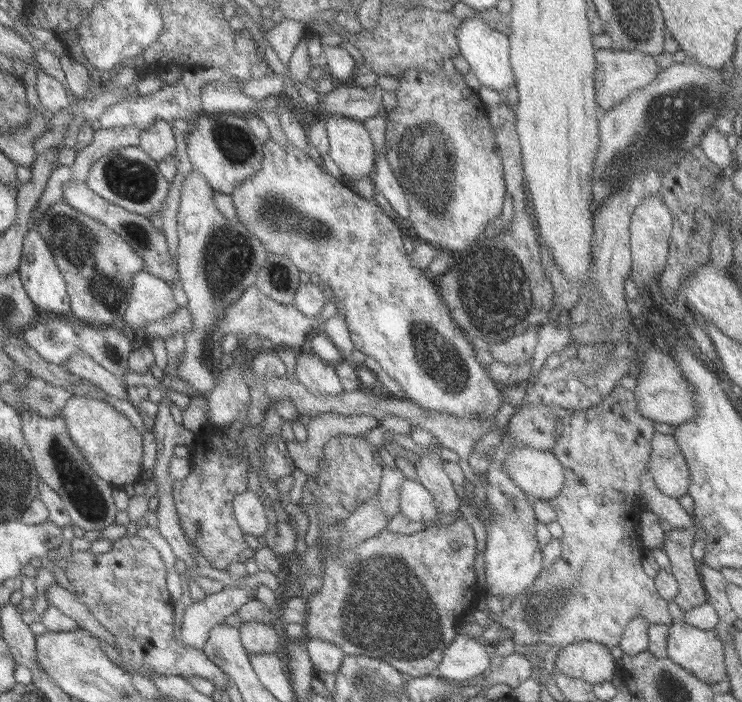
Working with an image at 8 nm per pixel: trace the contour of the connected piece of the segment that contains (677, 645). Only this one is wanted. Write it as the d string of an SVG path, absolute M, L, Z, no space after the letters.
M683 621L671 623L669 632L667 633L667 658L678 664L683 670L690 672L697 680L701 680L708 685L719 682L725 672L725 656L723 656L723 644L719 640L719 636L712 629L701 630L693 627Z

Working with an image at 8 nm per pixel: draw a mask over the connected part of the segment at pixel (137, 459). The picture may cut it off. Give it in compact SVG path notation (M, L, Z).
M73 395L65 402L59 415L65 422L69 440L103 482L117 489L139 480L137 476L141 463L141 434L124 415L105 402Z

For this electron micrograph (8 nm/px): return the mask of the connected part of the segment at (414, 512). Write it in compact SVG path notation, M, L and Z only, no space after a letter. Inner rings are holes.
M403 479L399 485L399 510L411 522L435 520L437 510L433 504L433 496L416 480Z

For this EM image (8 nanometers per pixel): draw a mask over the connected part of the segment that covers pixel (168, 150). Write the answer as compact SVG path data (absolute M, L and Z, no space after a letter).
M155 119L149 127L139 132L137 146L156 163L174 155L175 141L170 123Z

